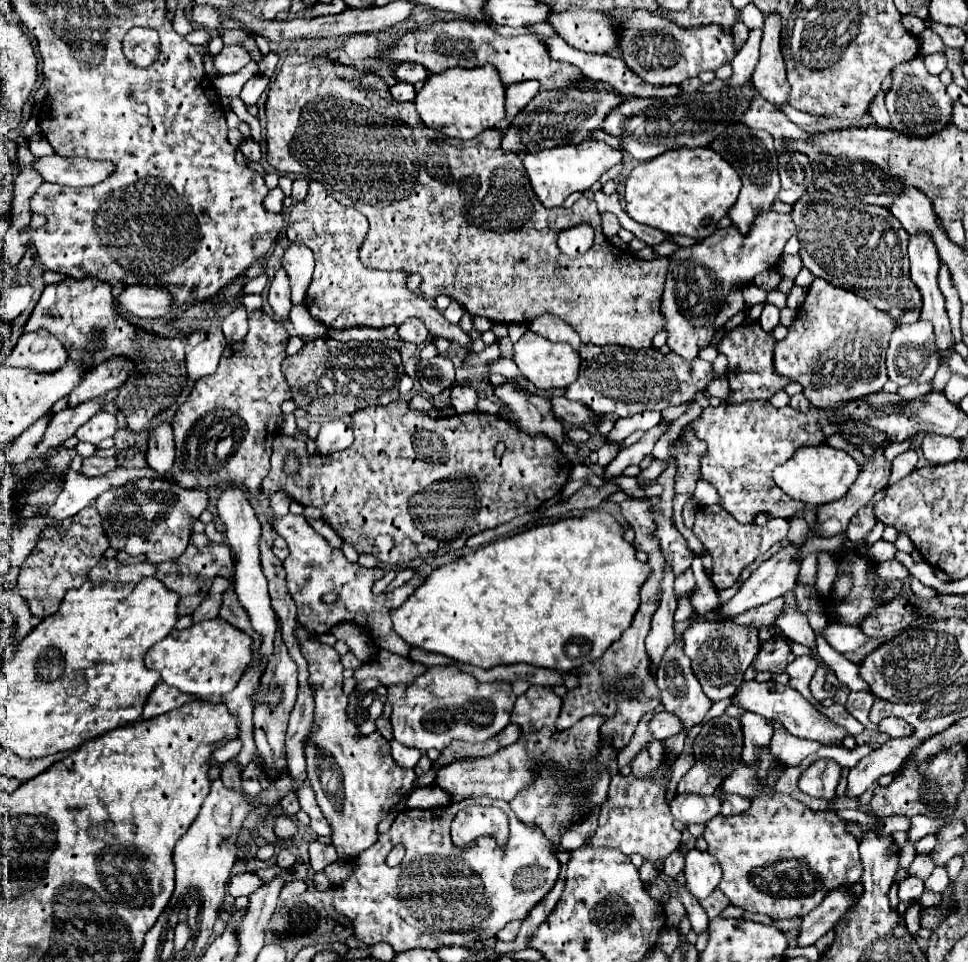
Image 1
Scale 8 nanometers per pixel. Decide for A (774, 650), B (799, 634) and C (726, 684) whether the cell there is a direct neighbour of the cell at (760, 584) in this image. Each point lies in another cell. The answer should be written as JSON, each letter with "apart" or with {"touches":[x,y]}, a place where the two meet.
{"A":"apart","B":{"touches":[785,592]},"C":{"touches":[722,623]}}

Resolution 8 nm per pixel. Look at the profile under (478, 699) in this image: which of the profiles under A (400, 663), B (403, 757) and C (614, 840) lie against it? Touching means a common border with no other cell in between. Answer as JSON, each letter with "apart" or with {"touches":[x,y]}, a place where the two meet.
{"A":{"touches":[409,682]},"B":{"touches":[409,746]},"C":"apart"}

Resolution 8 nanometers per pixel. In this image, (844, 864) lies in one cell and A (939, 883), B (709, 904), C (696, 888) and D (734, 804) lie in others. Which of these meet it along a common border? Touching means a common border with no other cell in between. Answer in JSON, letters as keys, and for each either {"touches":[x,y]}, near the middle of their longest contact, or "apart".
{"A":"apart","B":{"touches":[725,894]},"C":{"touches":[719,866]},"D":{"touches":[737,813]}}

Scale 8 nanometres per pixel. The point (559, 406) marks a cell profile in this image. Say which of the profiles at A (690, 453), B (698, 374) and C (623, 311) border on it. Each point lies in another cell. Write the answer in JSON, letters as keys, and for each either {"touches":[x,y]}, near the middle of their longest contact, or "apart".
{"A":"apart","B":{"touches":[583,404]},"C":"apart"}

